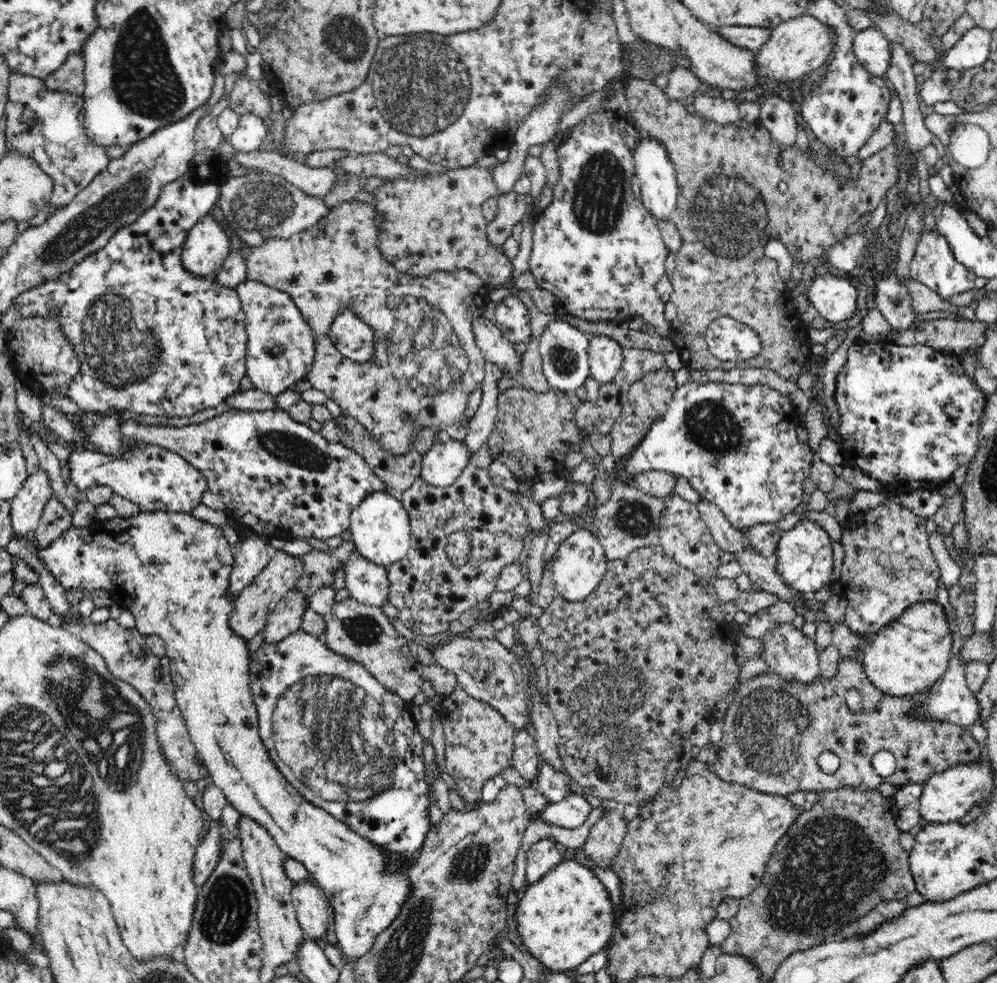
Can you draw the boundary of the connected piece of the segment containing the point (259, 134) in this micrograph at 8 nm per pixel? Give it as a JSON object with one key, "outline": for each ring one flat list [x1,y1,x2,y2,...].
{"outline":[[242,115,236,130,231,134,231,145,235,152,258,151,266,138,267,128,262,118,256,115]]}

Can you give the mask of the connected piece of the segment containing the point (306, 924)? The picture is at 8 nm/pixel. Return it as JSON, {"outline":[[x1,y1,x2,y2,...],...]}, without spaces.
{"outline":[[303,881,294,884,291,895,297,921,305,936,314,939,324,936,329,930,331,908,323,891,316,883]]}

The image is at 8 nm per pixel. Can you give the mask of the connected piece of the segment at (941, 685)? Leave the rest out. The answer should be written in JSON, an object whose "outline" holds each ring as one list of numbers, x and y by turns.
{"outline":[[940,582,937,602,942,611,946,615,946,621,950,625,951,635,953,638,953,647,951,650,951,658,946,672,941,676,941,679,929,690,927,694,917,698,914,706,908,710,908,717,910,719,932,719,932,721,946,722,953,725,970,728,978,720,978,701,976,701,975,693,970,690,967,685,967,678,965,677,965,663,961,657,961,646,966,640,966,636,961,636,959,633,959,626,956,620,956,611,952,604,949,603,949,594,944,589,944,583]]}

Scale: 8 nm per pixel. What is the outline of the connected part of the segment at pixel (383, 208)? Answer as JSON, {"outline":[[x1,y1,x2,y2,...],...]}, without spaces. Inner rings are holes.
{"outline":[[482,166,462,167,456,170,445,169,438,173,428,173,425,171,418,172,418,174,410,174,410,176,398,176,398,178,382,178,383,183,372,192,373,201,370,205,376,209,376,243,378,243,378,249,382,253,383,258,396,268,399,272,412,276,413,278,424,278,434,274,434,272,450,272,457,269,467,269,472,273,478,275,478,277,486,284,494,287,500,286,507,281,510,281,513,276,513,267,511,266,511,260,506,258,504,253,496,247,492,247,486,239,486,227,487,221,483,216,482,203,486,202,489,198,498,198,502,192,498,190,497,184,493,179,492,173,486,172]]}

